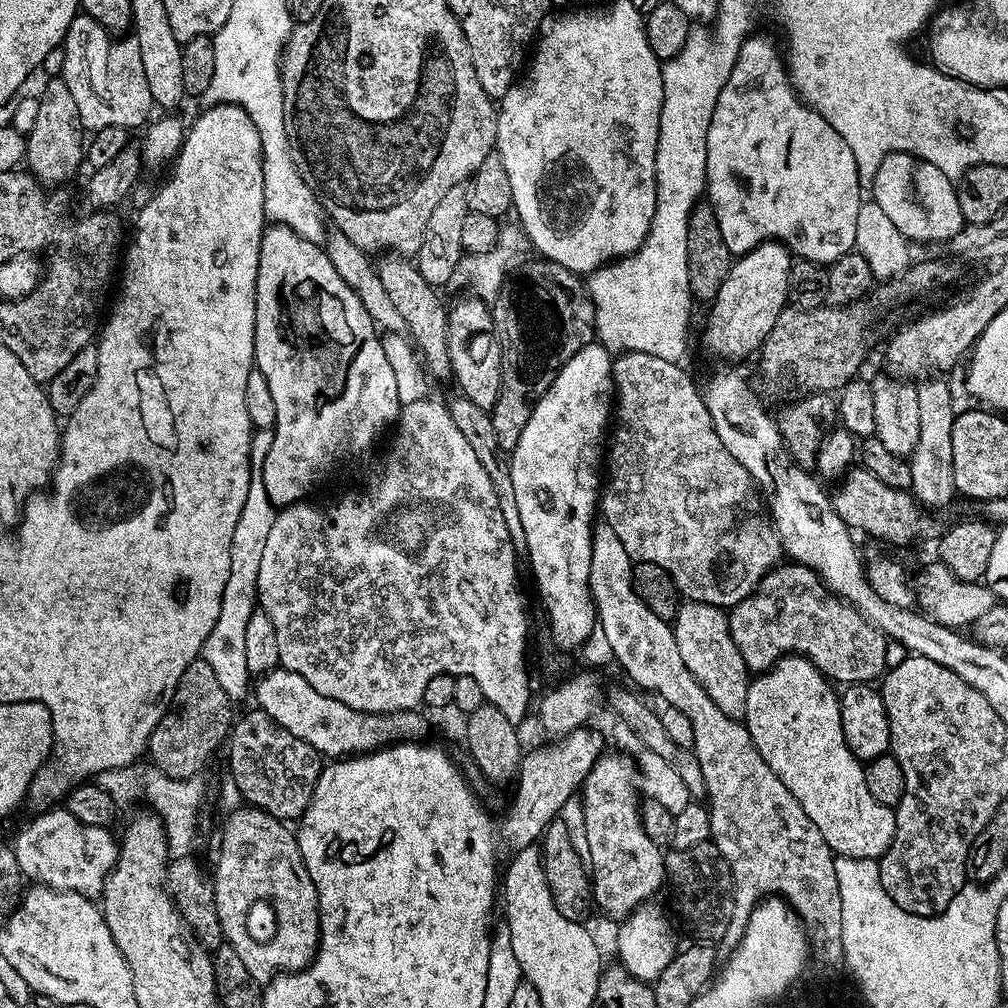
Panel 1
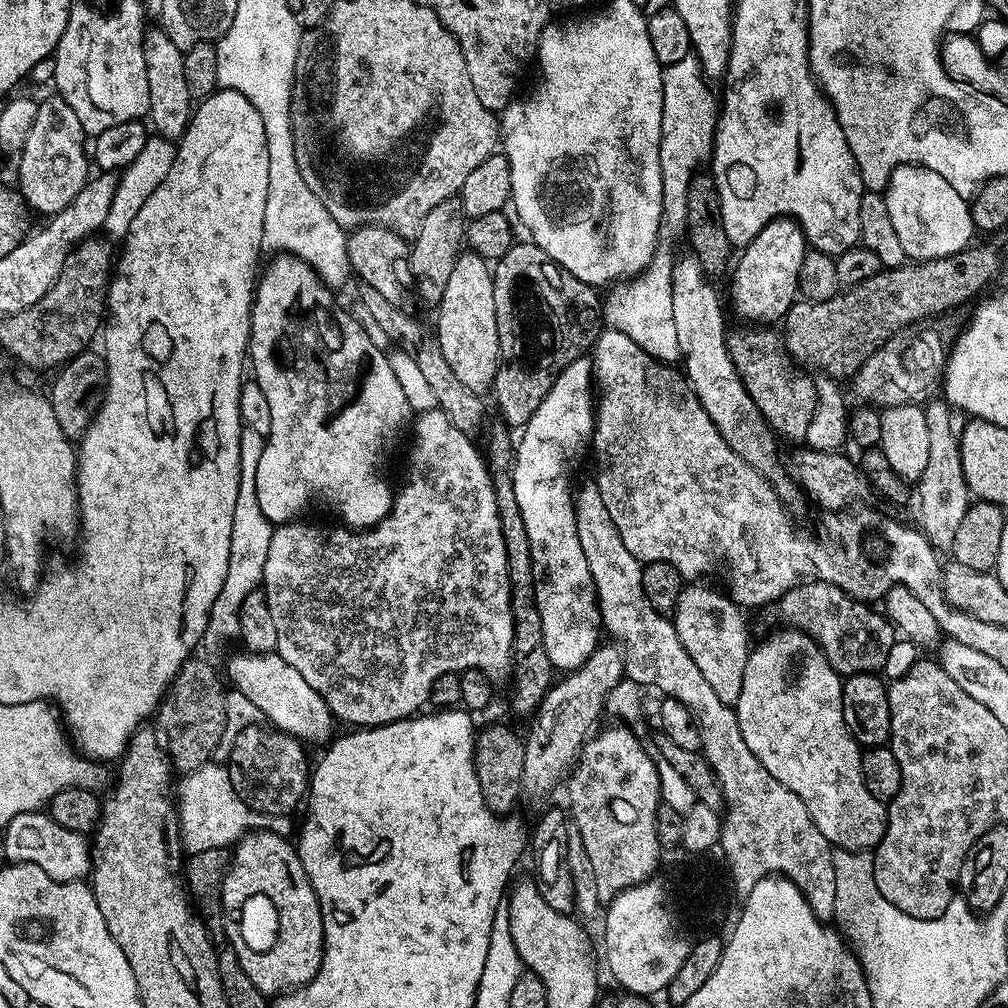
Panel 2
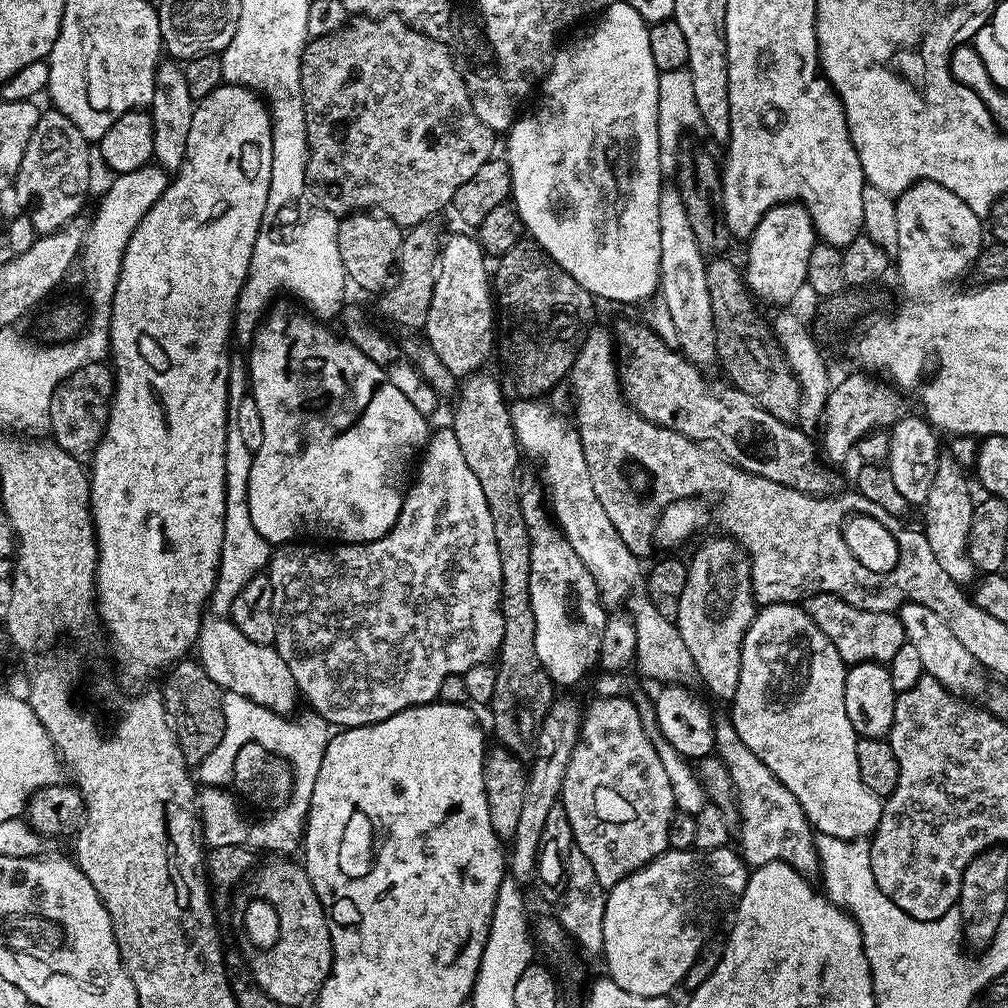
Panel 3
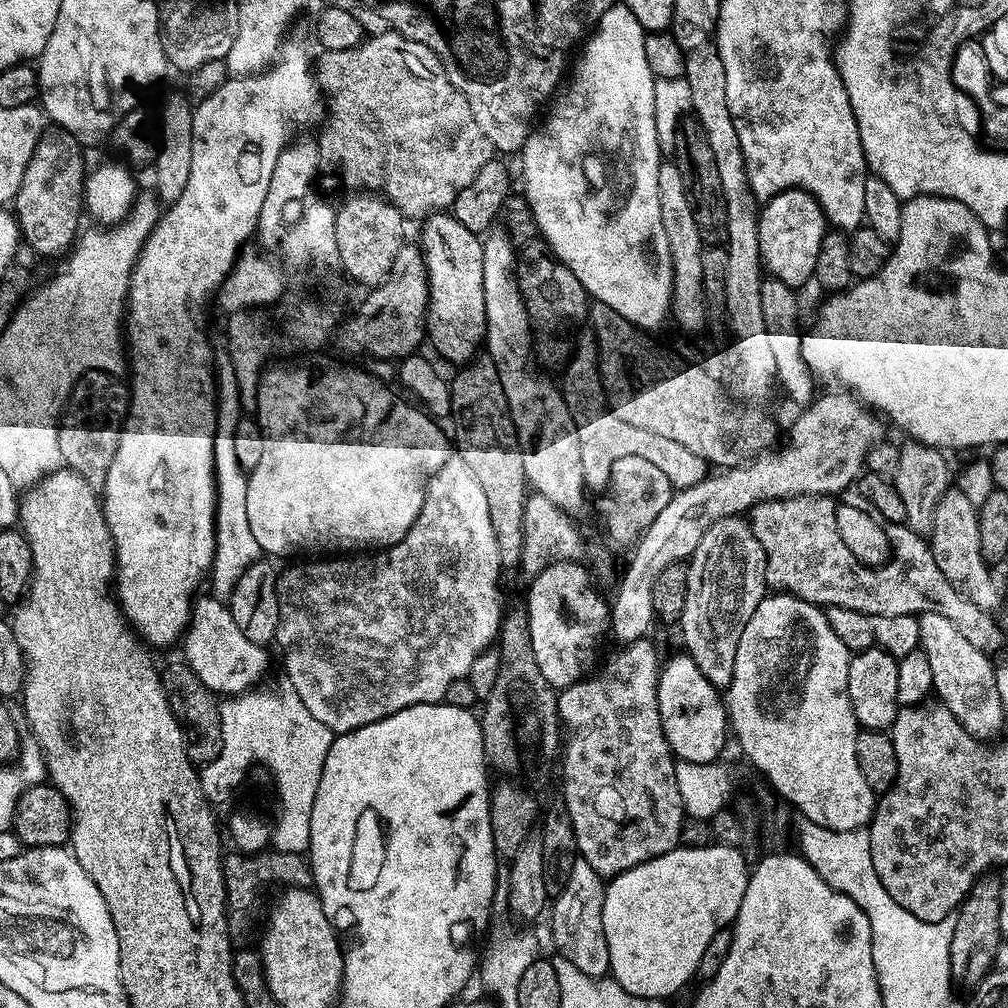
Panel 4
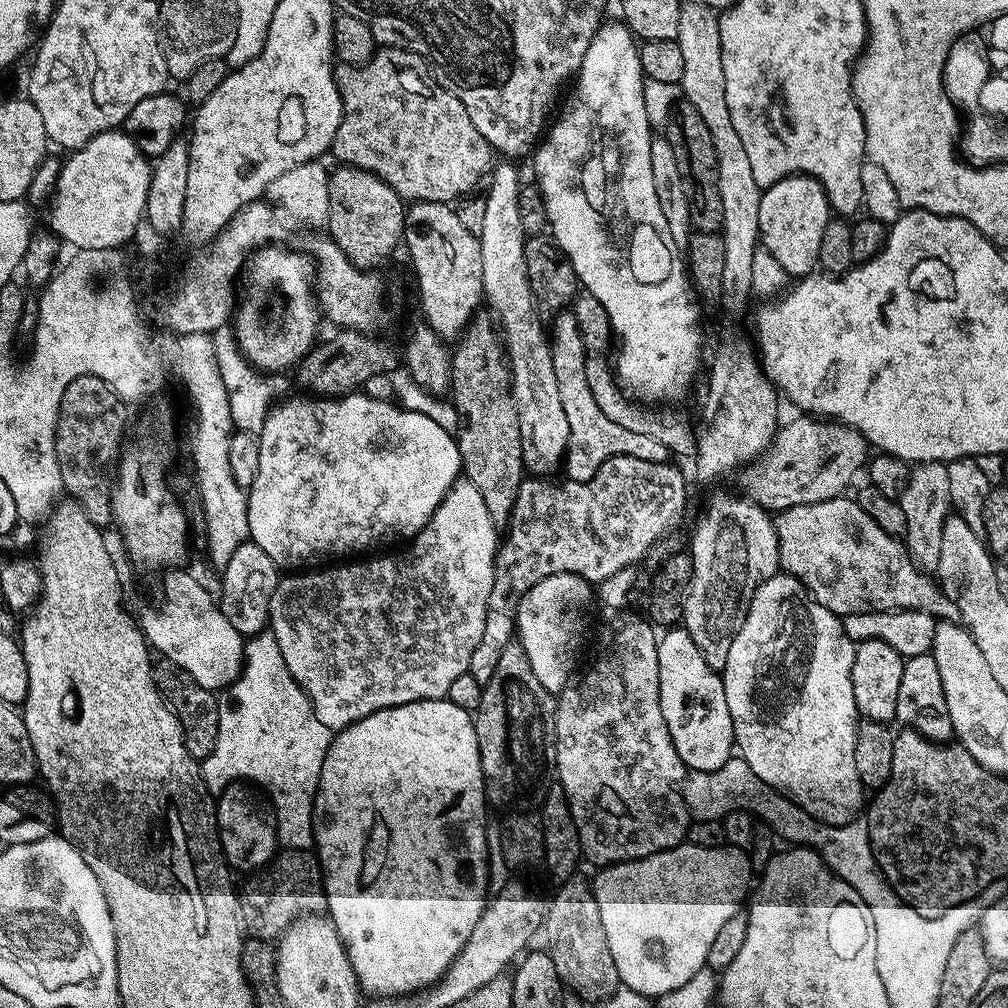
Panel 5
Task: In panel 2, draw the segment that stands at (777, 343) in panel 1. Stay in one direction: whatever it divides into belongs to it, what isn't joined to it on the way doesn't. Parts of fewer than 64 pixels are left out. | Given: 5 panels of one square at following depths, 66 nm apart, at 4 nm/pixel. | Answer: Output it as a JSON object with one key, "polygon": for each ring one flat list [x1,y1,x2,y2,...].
{"polygon":[[969,246,963,252,938,260,884,268,874,274,874,278,841,291,826,302,793,304,782,321,784,347,793,361,820,368,816,370,837,382,847,381,868,361,870,354,878,351,888,340,911,329,908,328,911,324,940,316,951,308,962,307,991,280,999,277,1002,265,999,250,976,247]]}

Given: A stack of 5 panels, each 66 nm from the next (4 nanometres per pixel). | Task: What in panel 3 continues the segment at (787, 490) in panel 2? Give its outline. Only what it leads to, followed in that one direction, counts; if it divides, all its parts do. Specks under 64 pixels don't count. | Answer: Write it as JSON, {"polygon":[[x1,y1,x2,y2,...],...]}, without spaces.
{"polygon":[[668,182,661,187,658,226,662,234,659,291,662,293,662,303,666,310,670,310,670,319,674,321,675,347,691,364,705,366,716,360,714,310,710,310,710,290,706,286,706,257,694,239,686,206,682,206,682,194,675,183]]}

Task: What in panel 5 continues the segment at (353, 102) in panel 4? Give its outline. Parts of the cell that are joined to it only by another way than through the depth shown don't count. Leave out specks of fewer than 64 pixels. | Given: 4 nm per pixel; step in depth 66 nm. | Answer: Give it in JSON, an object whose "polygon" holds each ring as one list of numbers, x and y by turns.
{"polygon":[[380,46,365,64,337,63,334,75,344,113,330,152,340,159,341,165,372,172,385,180,405,202,455,202,473,191,483,176,485,179,489,175,494,164,494,149,478,134,474,122,470,122,464,103,441,86,428,61,416,52]]}

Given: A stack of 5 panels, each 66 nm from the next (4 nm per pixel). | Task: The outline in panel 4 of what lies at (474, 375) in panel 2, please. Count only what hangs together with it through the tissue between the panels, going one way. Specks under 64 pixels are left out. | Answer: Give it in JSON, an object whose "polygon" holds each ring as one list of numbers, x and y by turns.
{"polygon":[[437,210,423,221,418,243,428,271,426,336,444,360,463,366,481,351,486,330,486,294,482,294,481,237,466,230,447,211]]}

